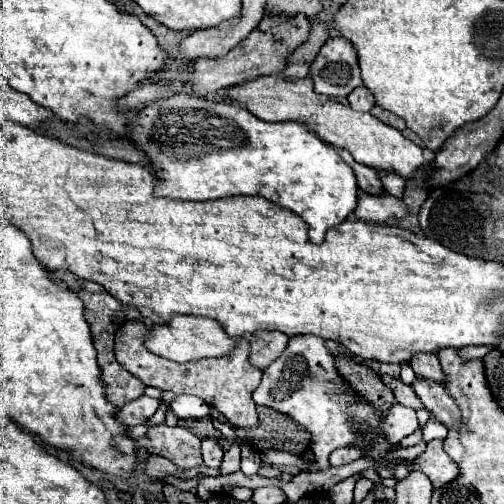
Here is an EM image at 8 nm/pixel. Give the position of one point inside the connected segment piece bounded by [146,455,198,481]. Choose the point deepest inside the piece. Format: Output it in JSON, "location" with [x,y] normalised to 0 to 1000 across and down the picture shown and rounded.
{"location":[313,927]}

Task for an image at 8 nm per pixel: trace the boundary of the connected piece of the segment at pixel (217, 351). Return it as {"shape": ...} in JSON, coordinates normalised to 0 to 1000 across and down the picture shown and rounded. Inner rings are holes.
{"shape":[[[341,625],[341,633],[325,645],[302,645],[290,661],[290,692],[298,700],[313,700],[325,712],[373,720],[401,708],[440,708],[452,704],[468,688],[468,673],[452,669],[437,641],[409,629],[373,629],[373,625]]]}

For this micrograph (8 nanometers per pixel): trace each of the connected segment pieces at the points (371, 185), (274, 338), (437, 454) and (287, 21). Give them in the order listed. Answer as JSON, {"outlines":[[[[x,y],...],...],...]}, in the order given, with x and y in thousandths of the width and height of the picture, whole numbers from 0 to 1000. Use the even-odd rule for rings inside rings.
{"outlines":[[[[671,296],[671,304],[675,304],[675,312],[698,331],[698,339],[702,339],[702,347],[706,347],[706,359],[710,359],[710,371],[714,371],[718,379],[730,379],[730,383],[762,383],[758,363],[754,363],[754,355],[750,355],[750,343],[746,343],[738,331],[726,331],[726,327],[718,327],[718,323],[706,323],[687,296]]],[[[512,657],[500,665],[496,673],[496,716],[500,724],[528,732],[544,712],[556,708],[556,700],[567,692],[571,669],[560,665],[556,657]],[[520,669],[536,669],[536,673],[520,673]]],[[[869,871],[845,883],[845,895],[825,911],[825,919],[829,931],[845,938],[845,946],[857,954],[861,966],[881,966],[913,938],[909,923],[885,903],[885,895],[877,891],[877,875]]],[[[536,30],[516,42],[512,58],[524,65],[536,65],[548,81],[571,89],[571,97],[583,101],[611,77],[615,42],[603,30],[583,30],[583,34]]]]}

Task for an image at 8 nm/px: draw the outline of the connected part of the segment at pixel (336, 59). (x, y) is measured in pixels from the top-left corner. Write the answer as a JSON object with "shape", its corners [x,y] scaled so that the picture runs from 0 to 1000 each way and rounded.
{"shape":[[[651,77],[615,129],[623,181],[639,188],[687,192],[718,169],[710,113],[690,77]]]}

